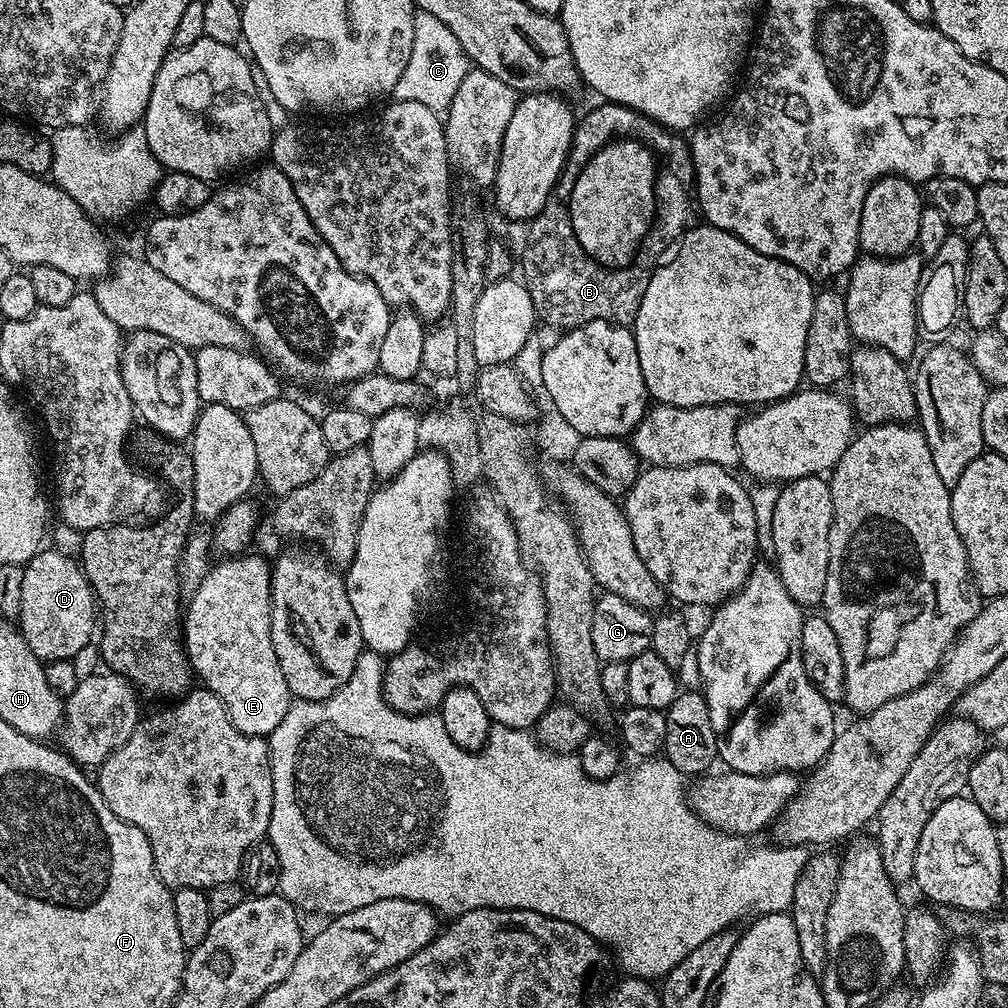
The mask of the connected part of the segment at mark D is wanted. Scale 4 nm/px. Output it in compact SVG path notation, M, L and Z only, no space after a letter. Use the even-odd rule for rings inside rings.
M41 550L33 560L23 565L22 606L18 617L19 632L26 638L30 650L42 662L53 660L72 660L87 644L93 643L98 628L98 601L90 582L84 576L84 570L75 559L64 552Z

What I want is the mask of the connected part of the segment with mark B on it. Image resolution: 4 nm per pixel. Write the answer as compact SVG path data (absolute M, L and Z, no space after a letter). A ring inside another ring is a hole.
M550 198L537 216L527 225L532 241L524 248L524 276L522 283L528 289L536 307L537 317L553 330L576 328L595 320L605 320L611 324L632 326L636 323L636 276L632 276L632 288L628 280L616 280L600 272L602 265L582 250L570 222L570 214L565 201Z

